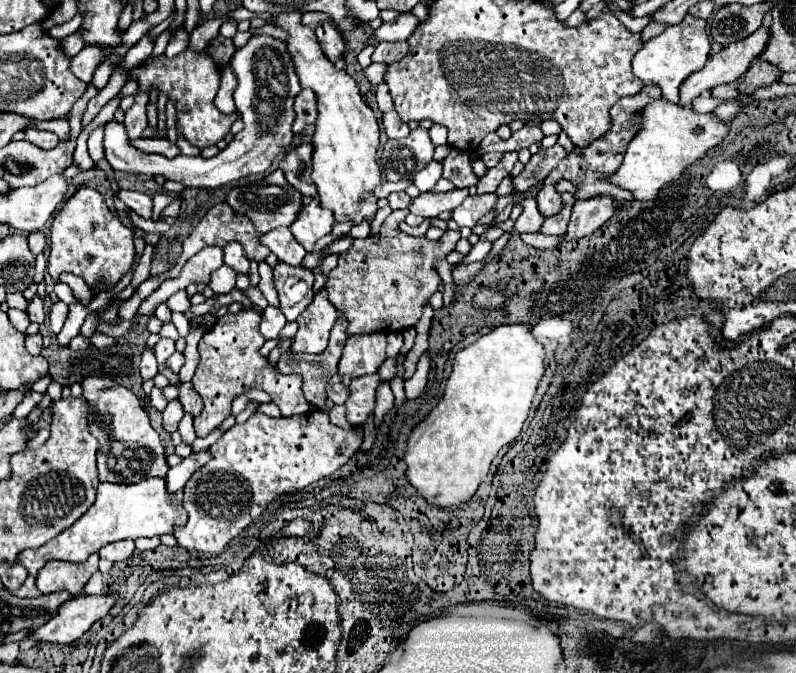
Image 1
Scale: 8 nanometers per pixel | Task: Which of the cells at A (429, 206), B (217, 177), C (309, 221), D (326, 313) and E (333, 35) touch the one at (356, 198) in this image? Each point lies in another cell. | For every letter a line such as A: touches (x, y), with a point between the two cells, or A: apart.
A: apart
B: touches (293, 64)
C: touches (326, 209)
D: apart
E: touches (323, 52)

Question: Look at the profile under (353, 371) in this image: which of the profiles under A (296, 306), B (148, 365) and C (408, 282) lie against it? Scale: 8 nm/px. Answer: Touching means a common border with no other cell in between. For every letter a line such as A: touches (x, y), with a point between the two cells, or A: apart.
A: apart
B: apart
C: touches (367, 332)

